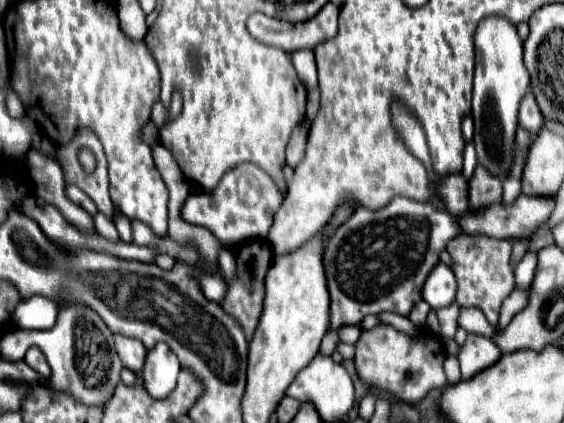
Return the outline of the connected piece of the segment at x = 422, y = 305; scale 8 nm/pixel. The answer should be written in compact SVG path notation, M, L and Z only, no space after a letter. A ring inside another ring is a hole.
M419 301L413 311L409 313L409 319L415 323L415 325L425 325L425 319L427 319L427 313L429 313L429 305L425 301Z

